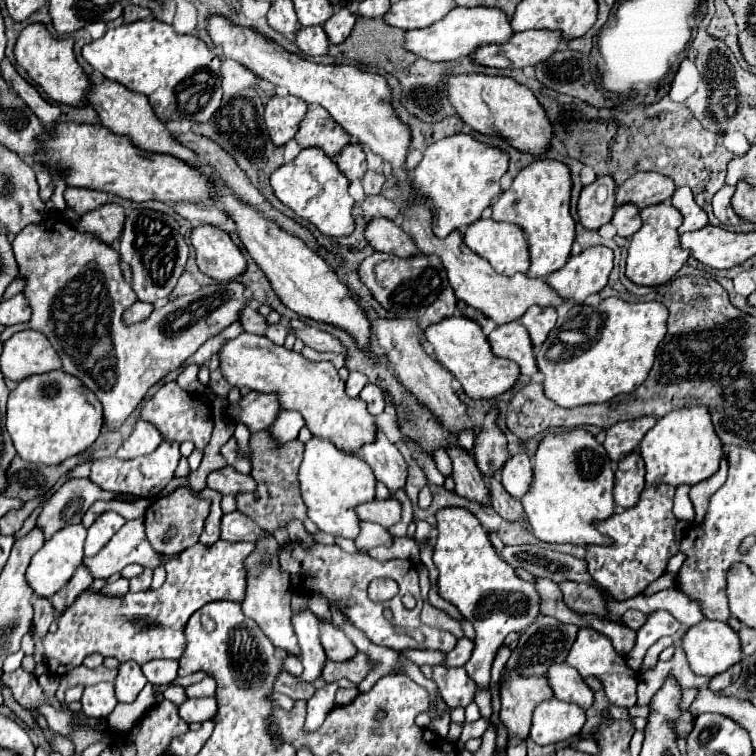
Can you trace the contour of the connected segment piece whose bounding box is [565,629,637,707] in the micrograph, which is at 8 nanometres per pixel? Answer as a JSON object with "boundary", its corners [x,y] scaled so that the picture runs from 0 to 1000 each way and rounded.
{"boundary":[[[766,832],[763,845],[761,845],[761,851],[758,851],[758,856],[755,856],[747,877],[755,880],[755,882],[761,882],[771,898],[790,896],[795,901],[795,906],[798,906],[798,914],[800,914],[803,925],[811,933],[835,935],[835,933],[843,930],[843,917],[840,917],[843,901],[837,898],[837,888],[827,880],[827,869],[821,869],[821,866],[813,864],[808,848],[800,840],[790,837],[787,832]]]}

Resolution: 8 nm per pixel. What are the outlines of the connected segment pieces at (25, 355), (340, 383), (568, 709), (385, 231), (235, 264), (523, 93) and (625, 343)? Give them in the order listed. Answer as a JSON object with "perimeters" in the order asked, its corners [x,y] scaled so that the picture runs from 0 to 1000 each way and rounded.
{"perimeters":[[[[25,438],[4,456],[1,491],[15,504],[25,507],[36,496],[54,496],[73,488],[81,488],[81,475],[54,438]]],[[[319,440],[319,446],[298,454],[292,467],[292,491],[303,509],[329,512],[343,520],[364,520],[372,541],[396,544],[406,560],[406,567],[419,578],[438,578],[440,586],[462,599],[472,602],[483,586],[496,583],[496,552],[488,549],[478,528],[456,522],[456,504],[446,496],[438,480],[414,480],[398,467],[380,464],[361,456],[353,446]]],[[[731,922],[708,935],[700,975],[710,985],[750,980],[766,972],[771,956],[774,940],[769,935],[761,935],[761,930],[745,930]]],[[[496,287],[483,298],[483,319],[504,335],[517,335],[525,340],[552,337],[552,327],[546,316],[517,290]]],[[[258,298],[253,303],[261,353],[274,366],[295,374],[308,372],[327,358],[327,345],[303,308],[282,298]]],[[[636,97],[597,99],[591,104],[591,115],[594,134],[604,152],[636,179],[663,179],[676,194],[702,205],[716,205],[729,194],[731,168],[721,144],[697,115],[687,112],[676,102],[649,102]]],[[[806,393],[790,403],[758,403],[750,417],[737,422],[737,430],[729,435],[729,443],[710,464],[710,485],[721,496],[718,520],[739,538],[763,538],[779,533],[803,533],[816,522],[840,517],[840,512],[845,512],[856,501],[856,493],[864,485],[866,462],[880,446],[882,419],[885,411],[872,398],[829,401],[816,393]]]]}

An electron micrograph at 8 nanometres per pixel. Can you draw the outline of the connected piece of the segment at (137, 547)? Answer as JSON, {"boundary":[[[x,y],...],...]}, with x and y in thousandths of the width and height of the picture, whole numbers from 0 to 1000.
{"boundary":[[[189,684],[168,689],[128,734],[110,739],[110,747],[115,747],[123,766],[142,766],[173,745],[200,753],[216,747],[213,734],[202,729],[192,710]]]}

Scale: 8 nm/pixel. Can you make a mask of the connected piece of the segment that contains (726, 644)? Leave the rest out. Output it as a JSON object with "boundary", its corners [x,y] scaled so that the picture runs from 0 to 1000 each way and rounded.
{"boundary":[[[930,819],[911,829],[901,845],[901,856],[922,893],[943,896],[980,874],[978,840],[954,821]]]}

